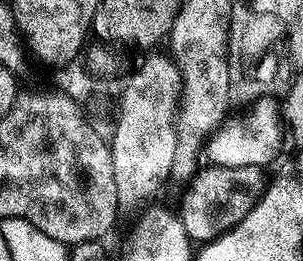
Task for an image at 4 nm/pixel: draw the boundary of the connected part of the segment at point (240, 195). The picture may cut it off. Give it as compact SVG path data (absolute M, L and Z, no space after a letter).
M215 166L201 167L196 175L187 183L184 198L180 202L178 215L186 230L188 239L193 242L216 240L223 232L229 232L257 202L266 187L264 168L258 166L230 166L217 168Z

